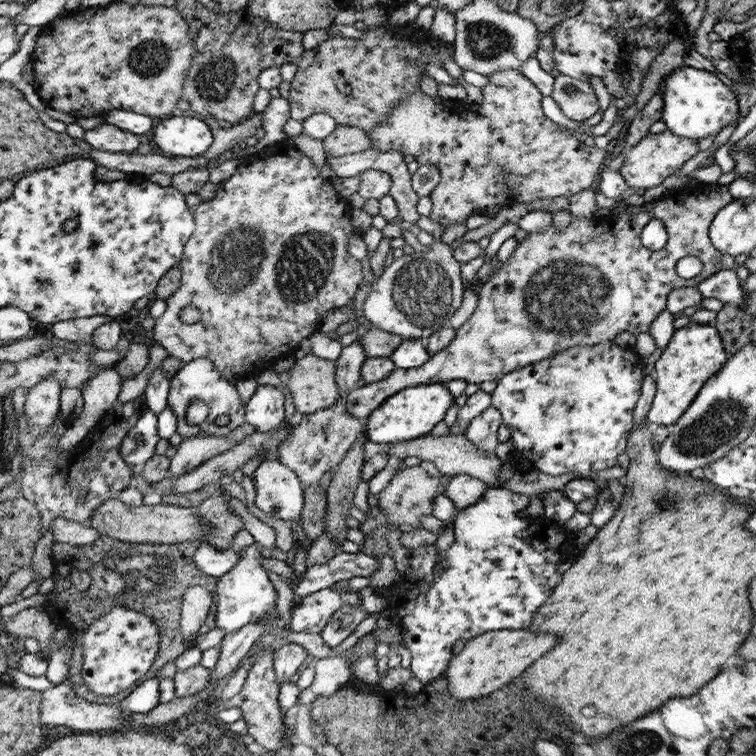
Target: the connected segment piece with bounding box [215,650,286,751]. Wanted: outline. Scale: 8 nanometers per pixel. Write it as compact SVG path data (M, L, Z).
M259 651L257 653L250 652L248 655L253 658L253 665L248 671L248 678L241 691L232 698L216 697L216 706L227 709L232 707L240 707L242 709L242 719L248 723L248 735L256 742L262 745L266 750L276 751L284 748L284 712L278 703L278 685L276 673L273 667L273 653L268 651Z

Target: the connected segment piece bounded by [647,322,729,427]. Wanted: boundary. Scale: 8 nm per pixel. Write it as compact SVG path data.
M690 322L676 329L655 363L653 372L656 393L651 410L647 415L647 422L653 426L666 427L675 424L692 405L706 380L714 376L726 364L728 357L714 324L703 325Z

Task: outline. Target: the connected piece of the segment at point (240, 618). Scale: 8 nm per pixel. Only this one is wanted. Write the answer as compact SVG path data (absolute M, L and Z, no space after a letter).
M255 544L240 549L238 564L226 572L224 576L218 577L216 583L216 594L218 596L218 606L213 607L213 613L216 613L216 627L224 629L226 634L234 629L238 630L242 625L246 626L256 619L264 619L264 636L267 638L283 637L285 642L296 643L304 646L306 650L316 659L323 659L332 656L331 647L322 641L321 634L305 633L303 635L293 634L295 632L290 626L282 624L274 611L276 607L277 593L274 585L270 581L270 576L260 564L262 554L258 551Z

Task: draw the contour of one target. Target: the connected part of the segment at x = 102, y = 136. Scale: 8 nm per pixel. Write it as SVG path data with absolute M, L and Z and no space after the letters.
M103 123L86 130L83 140L87 147L106 152L134 152L140 148L140 135L118 128L115 124Z

